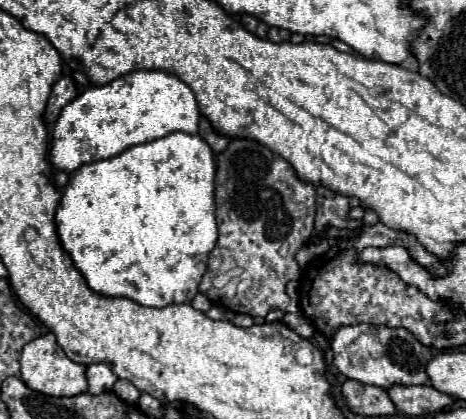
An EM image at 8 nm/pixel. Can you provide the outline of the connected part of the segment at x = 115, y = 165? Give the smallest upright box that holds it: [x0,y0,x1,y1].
[57,132,217,308]

